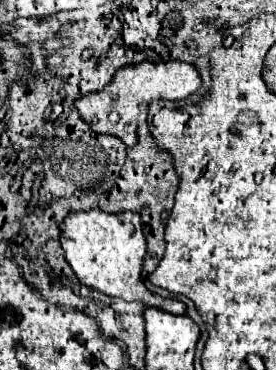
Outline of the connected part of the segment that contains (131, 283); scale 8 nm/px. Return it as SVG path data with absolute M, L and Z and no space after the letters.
M99 207L87 211L69 211L65 223L59 223L59 229L65 259L83 285L99 289L111 297L123 297L125 301L141 301L173 315L185 313L185 305L181 301L163 299L143 285L141 265L145 257L145 237L141 231L141 215L137 215L137 211L107 213Z

